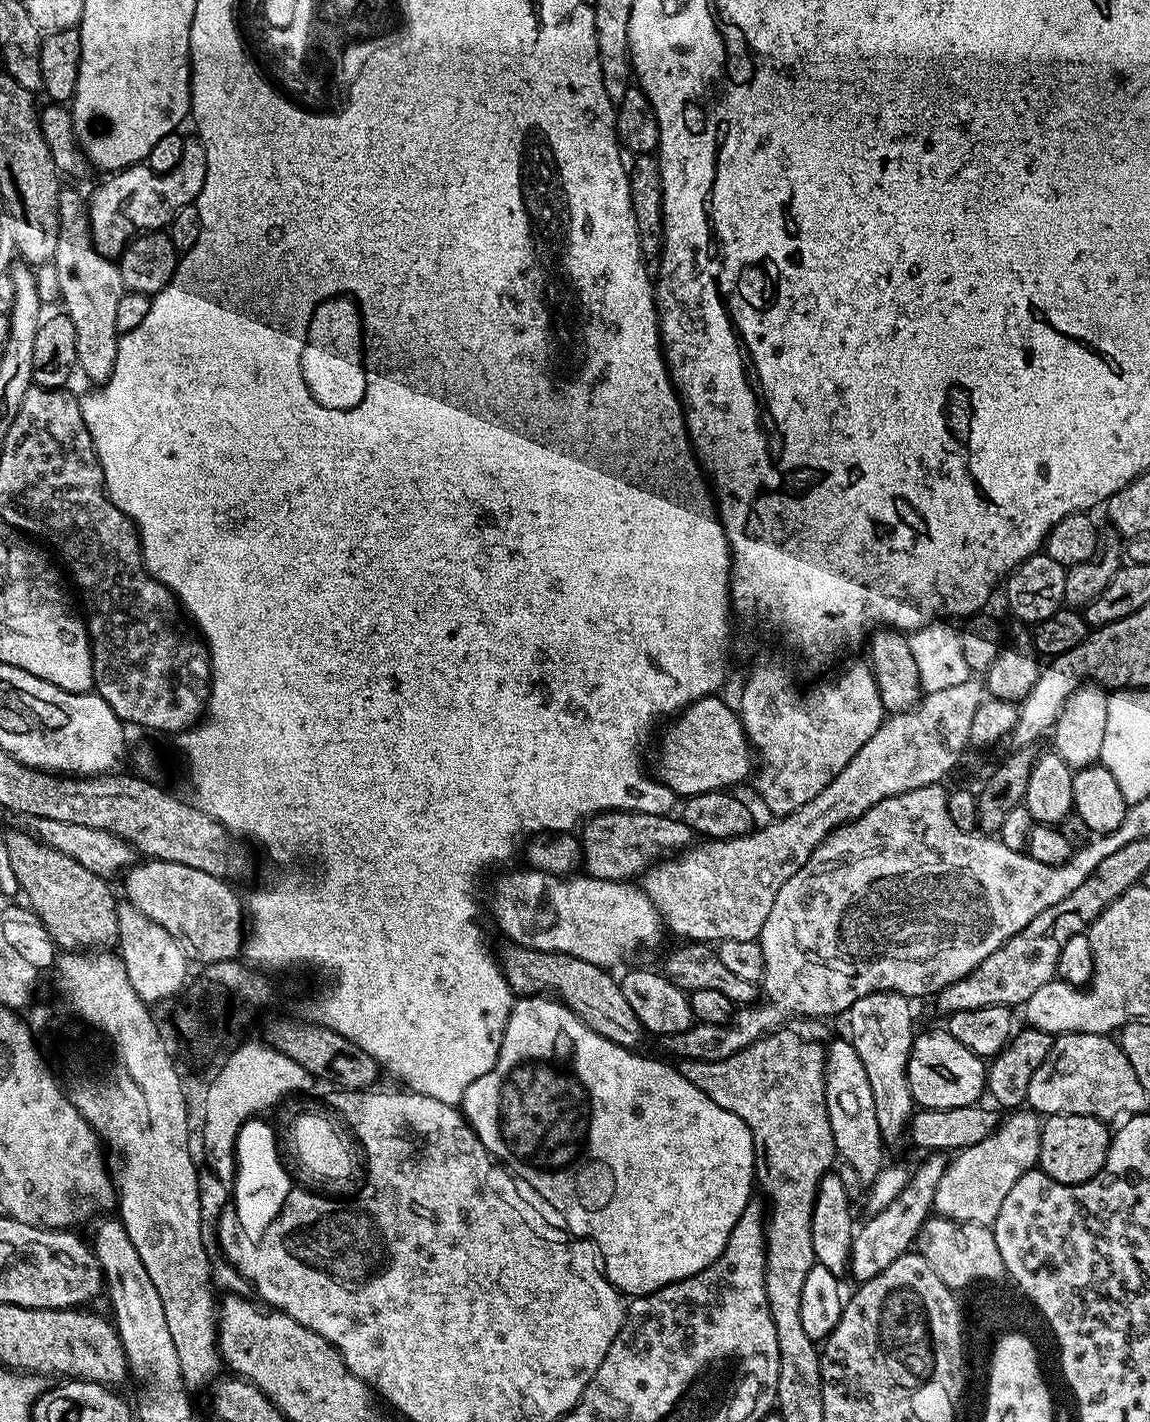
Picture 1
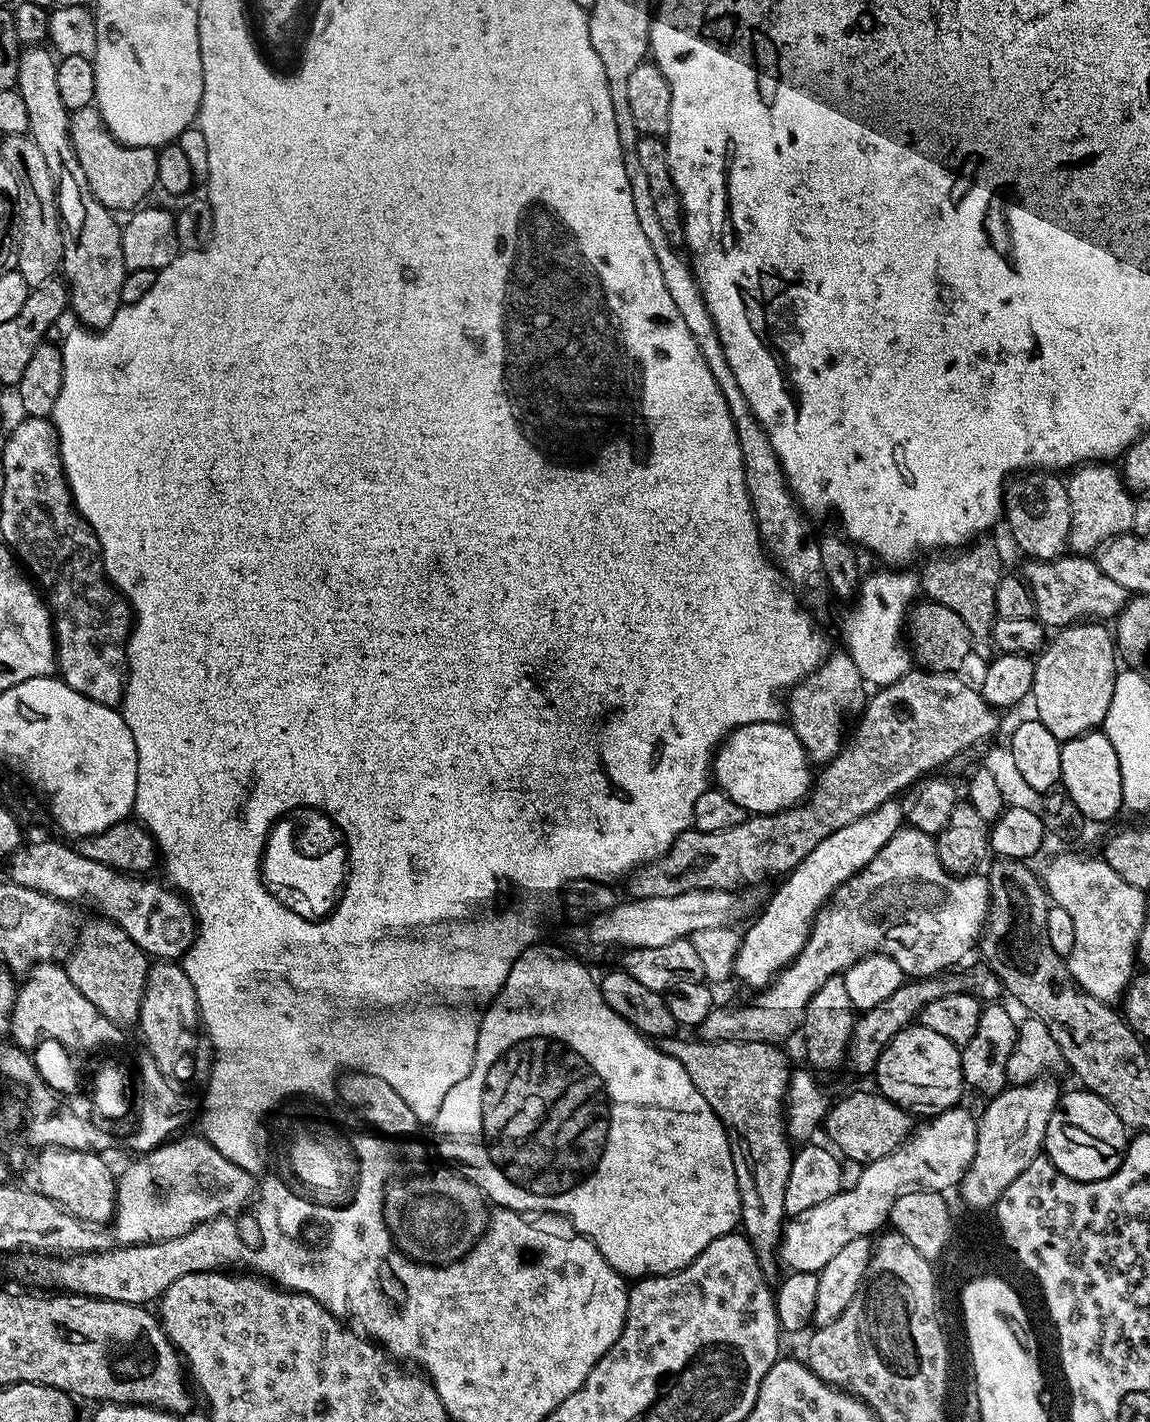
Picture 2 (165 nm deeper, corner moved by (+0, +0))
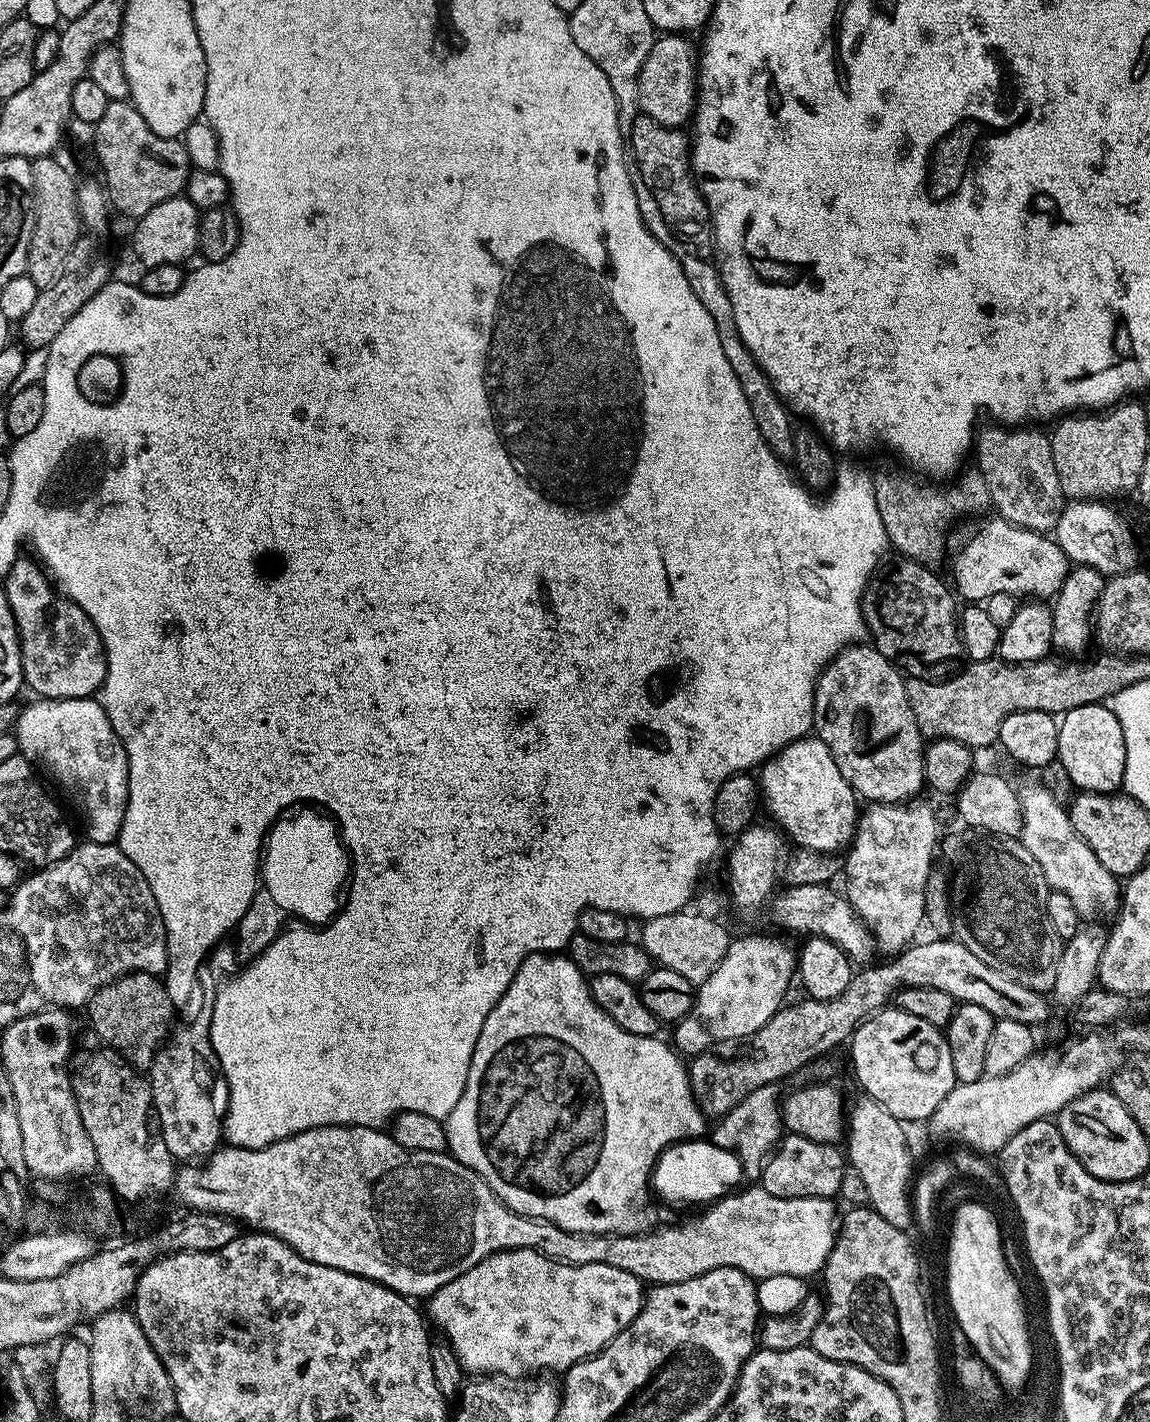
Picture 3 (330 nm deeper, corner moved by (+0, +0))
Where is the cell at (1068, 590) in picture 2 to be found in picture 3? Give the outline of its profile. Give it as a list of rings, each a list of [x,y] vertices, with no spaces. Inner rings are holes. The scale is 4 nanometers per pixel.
[[[998,514],[988,519],[961,546],[952,564],[951,583],[955,595],[961,601],[968,600],[964,602],[983,602],[994,594],[1010,594],[1017,598],[1055,597],[1070,571],[1068,555],[1056,545],[1055,539],[1042,532],[1014,526]]]

